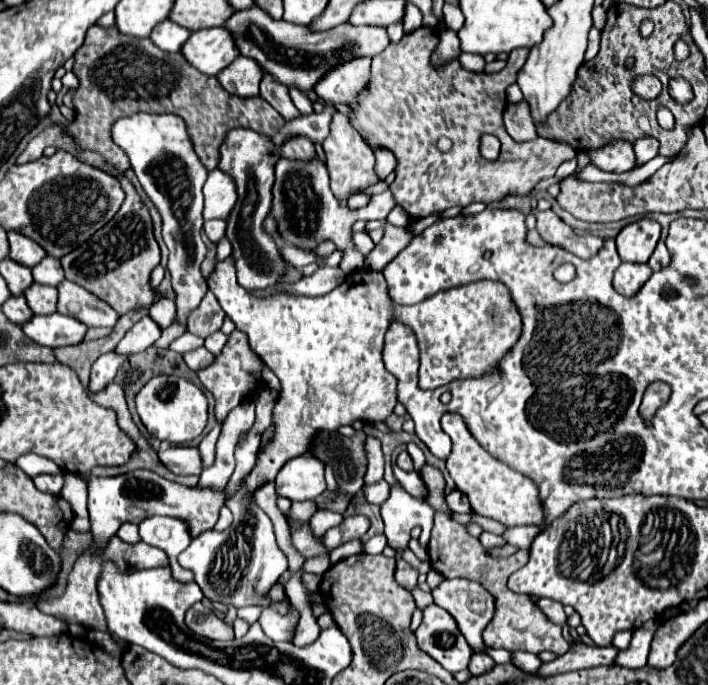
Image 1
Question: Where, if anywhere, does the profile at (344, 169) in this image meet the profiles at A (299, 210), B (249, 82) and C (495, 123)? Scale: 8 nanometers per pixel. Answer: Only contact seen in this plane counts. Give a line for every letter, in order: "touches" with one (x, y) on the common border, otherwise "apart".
A: touches (331, 188)
B: apart
C: touches (359, 134)

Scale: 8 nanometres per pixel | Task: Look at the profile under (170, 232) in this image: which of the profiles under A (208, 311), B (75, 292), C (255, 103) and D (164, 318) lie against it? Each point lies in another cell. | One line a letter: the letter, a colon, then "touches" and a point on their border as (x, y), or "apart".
A: touches (201, 300)
B: apart
C: touches (156, 113)
D: touches (176, 310)

